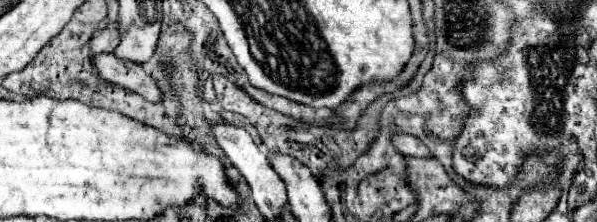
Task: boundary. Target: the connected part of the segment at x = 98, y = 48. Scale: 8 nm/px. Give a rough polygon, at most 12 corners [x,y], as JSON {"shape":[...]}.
{"shape":[[101,29],[89,41],[91,57],[113,53],[119,31]]}

